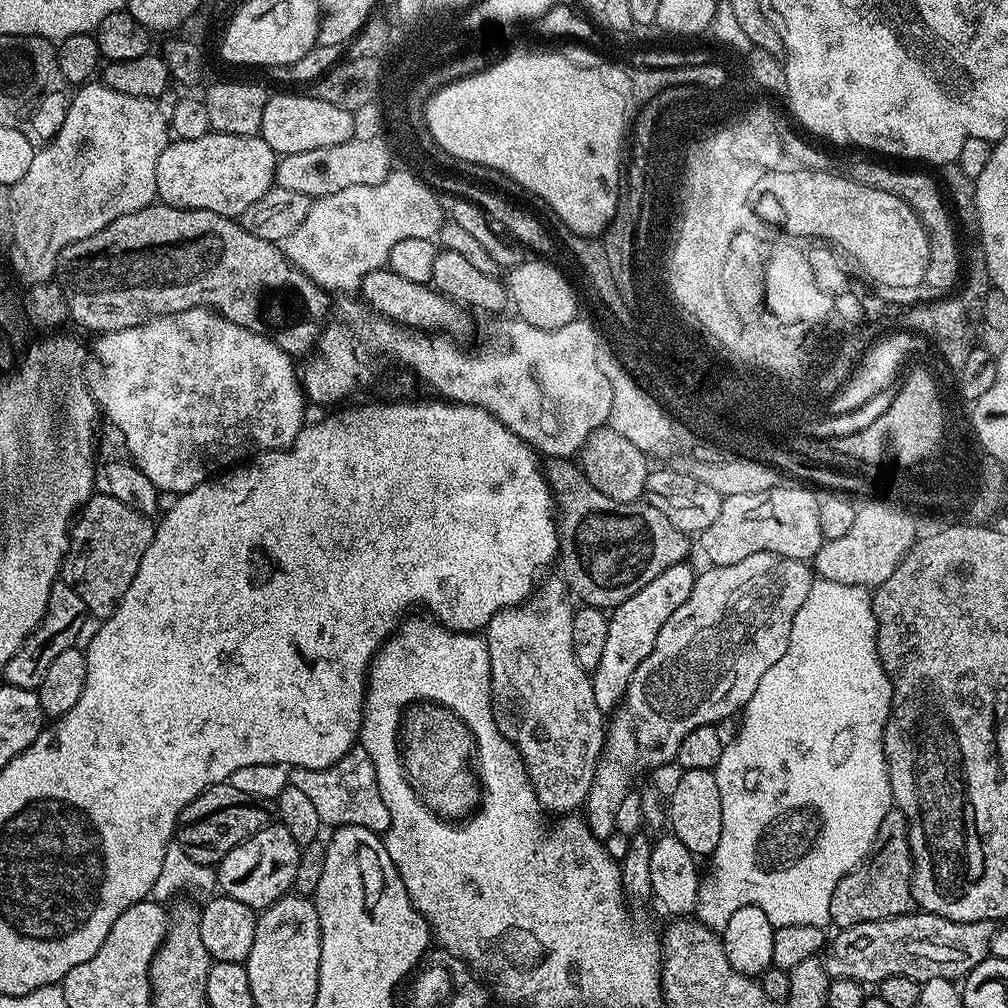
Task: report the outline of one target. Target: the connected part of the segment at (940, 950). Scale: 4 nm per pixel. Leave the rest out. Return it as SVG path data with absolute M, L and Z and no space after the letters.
M913 910L907 916L895 916L878 922L862 922L858 926L839 929L836 937L827 941L822 953L824 969L831 979L850 978L858 980L865 986L879 985L881 980L890 978L894 974L902 974L906 978L926 981L930 978L946 978L955 981L967 976L978 962L987 960L992 950L992 939L997 925L990 920L982 922L954 922L929 912Z

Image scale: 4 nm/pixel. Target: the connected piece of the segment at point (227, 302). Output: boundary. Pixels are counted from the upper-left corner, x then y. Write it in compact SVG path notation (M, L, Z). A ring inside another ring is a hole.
M153 202L142 210L127 212L110 222L110 226L98 230L98 234L74 242L64 251L62 276L63 272L71 319L89 328L92 334L130 330L132 326L142 326L191 308L211 308L251 332L278 337L282 351L296 358L299 352L308 354L313 351L314 341L322 331L324 315L328 312L329 293L295 268L277 241L258 238L258 234L250 234L233 217L214 214L214 210L172 208L163 202ZM280 300L296 300L292 304L296 317L281 332Z

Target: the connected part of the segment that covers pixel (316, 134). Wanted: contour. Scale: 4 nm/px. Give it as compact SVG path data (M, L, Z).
M292 92L269 95L266 110L262 113L262 126L258 135L280 156L302 154L302 150L322 150L338 146L353 139L355 118L347 108L330 106L314 95L295 96Z

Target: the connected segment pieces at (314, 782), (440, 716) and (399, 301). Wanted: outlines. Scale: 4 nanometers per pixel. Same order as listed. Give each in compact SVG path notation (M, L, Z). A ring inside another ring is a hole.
M359 746L352 748L334 766L322 770L309 768L293 768L290 782L303 790L310 802L318 809L321 825L332 824L333 829L346 826L362 826L366 830L383 834L390 826L390 810L386 810L386 802L382 802L382 794L378 794L378 782L374 778L374 762L370 762L370 754Z
M416 702L402 717L402 759L408 785L431 812L456 822L467 817L480 799L478 777L470 767L474 756L467 726L449 708L431 702Z
M386 266L366 274L366 278L360 283L358 292L359 295L364 295L366 303L376 307L373 309L379 315L391 320L393 324L403 324L406 328L429 334L454 334L460 331L464 315L466 315L465 309L455 300L446 298L429 285L406 282L406 278L399 277Z

